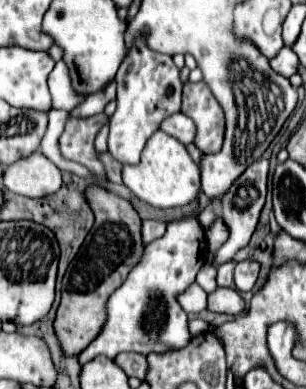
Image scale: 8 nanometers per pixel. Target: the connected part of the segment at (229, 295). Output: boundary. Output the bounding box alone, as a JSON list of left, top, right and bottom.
[207,288,243,316]

